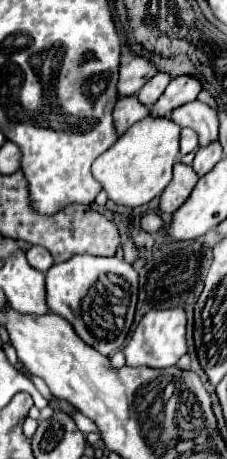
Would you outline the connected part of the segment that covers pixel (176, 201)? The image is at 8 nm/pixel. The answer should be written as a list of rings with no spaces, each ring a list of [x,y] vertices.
[[[182,162],[174,164],[174,178],[172,182],[164,188],[162,196],[160,196],[160,210],[174,214],[190,196],[192,188],[196,186],[198,176],[192,170],[192,166],[186,166]]]

